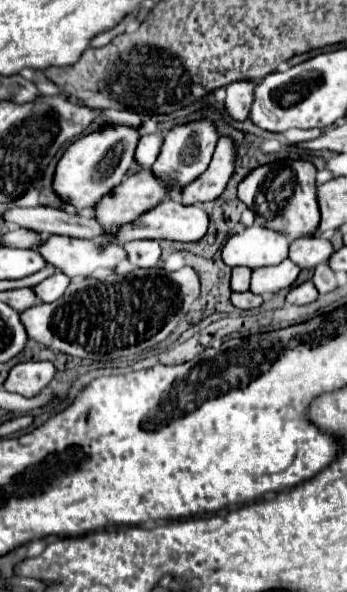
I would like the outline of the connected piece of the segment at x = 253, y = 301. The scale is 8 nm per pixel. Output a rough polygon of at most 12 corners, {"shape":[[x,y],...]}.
{"shape":[[252,291],[232,293],[232,303],[240,309],[262,305],[262,297]]}

